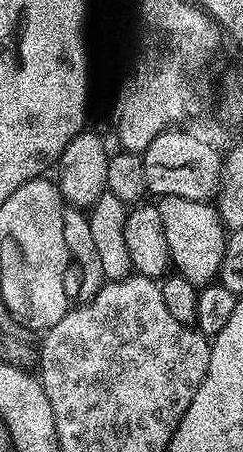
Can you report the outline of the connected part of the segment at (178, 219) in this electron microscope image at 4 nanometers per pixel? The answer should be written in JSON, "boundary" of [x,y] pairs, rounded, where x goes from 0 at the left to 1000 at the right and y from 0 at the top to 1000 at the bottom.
{"boundary":[[[675,434],[642,449],[654,469],[654,487],[671,487],[671,522],[687,522],[687,549],[695,551],[695,577],[708,595],[749,606],[802,635],[856,633],[889,617],[901,602],[901,584],[918,580],[918,549],[934,511],[909,493],[909,480],[889,454],[872,445],[770,442],[753,434]]]}

